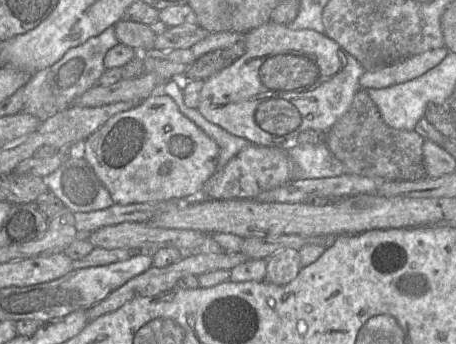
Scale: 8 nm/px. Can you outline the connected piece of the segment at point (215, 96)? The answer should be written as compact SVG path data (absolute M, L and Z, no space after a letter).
M269 21L245 33L243 41L246 44L245 54L237 58L230 66L204 80L197 110L207 121L219 126L234 136L248 140L252 145L288 147L294 143L298 134L305 130L328 131L347 112L356 93L362 89L359 84L359 79L365 71L363 66L324 33L321 34L311 29L292 30L287 25Z

